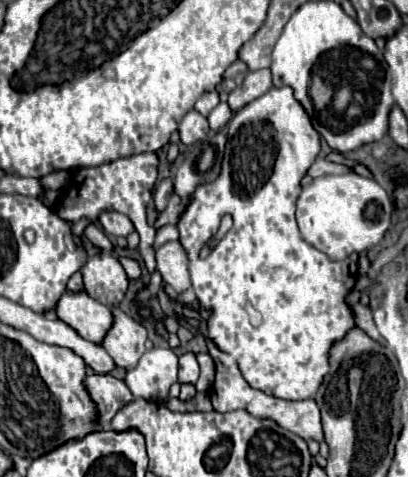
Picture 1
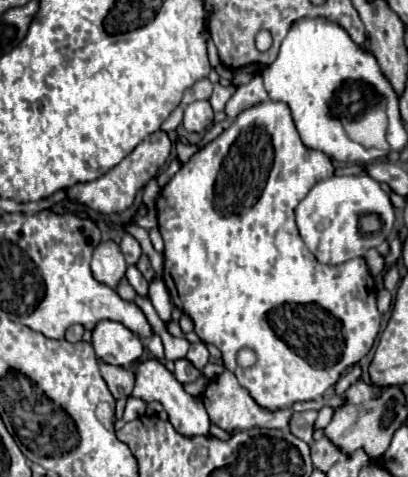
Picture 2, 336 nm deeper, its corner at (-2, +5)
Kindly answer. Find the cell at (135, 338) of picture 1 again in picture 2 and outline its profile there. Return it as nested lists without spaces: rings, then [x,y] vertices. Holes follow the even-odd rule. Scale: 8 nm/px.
[[[158,359],[138,361],[138,365],[136,365],[136,387],[132,391],[132,397],[152,399],[152,401],[162,403],[162,407],[166,409],[166,413],[170,417],[170,423],[182,435],[208,435],[210,419],[208,419],[208,413],[204,411],[202,399],[192,397],[190,393],[186,393],[184,385]]]

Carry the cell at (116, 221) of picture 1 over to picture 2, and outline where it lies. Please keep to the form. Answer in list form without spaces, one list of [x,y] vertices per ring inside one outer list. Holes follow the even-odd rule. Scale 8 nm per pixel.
[[[126,233],[126,235],[122,237],[122,241],[120,241],[120,249],[122,249],[122,253],[124,253],[128,265],[136,265],[136,261],[138,261],[140,255],[142,255],[140,243],[138,243],[130,233]]]

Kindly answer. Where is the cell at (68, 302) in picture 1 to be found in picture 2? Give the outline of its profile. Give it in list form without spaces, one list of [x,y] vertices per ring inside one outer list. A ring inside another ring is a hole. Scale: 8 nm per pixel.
[[[108,319],[96,323],[92,331],[92,347],[104,363],[120,367],[132,367],[144,349],[136,333],[128,331],[122,323]]]

